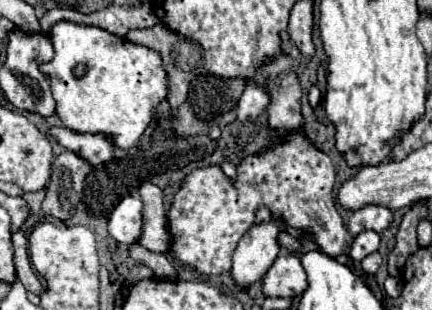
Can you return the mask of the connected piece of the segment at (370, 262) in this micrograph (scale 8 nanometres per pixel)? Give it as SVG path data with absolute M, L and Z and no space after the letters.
M378 252L368 254L368 256L360 262L360 266L362 266L362 270L364 270L366 274L376 274L376 270L380 268L380 264L382 264L382 256L380 256Z

